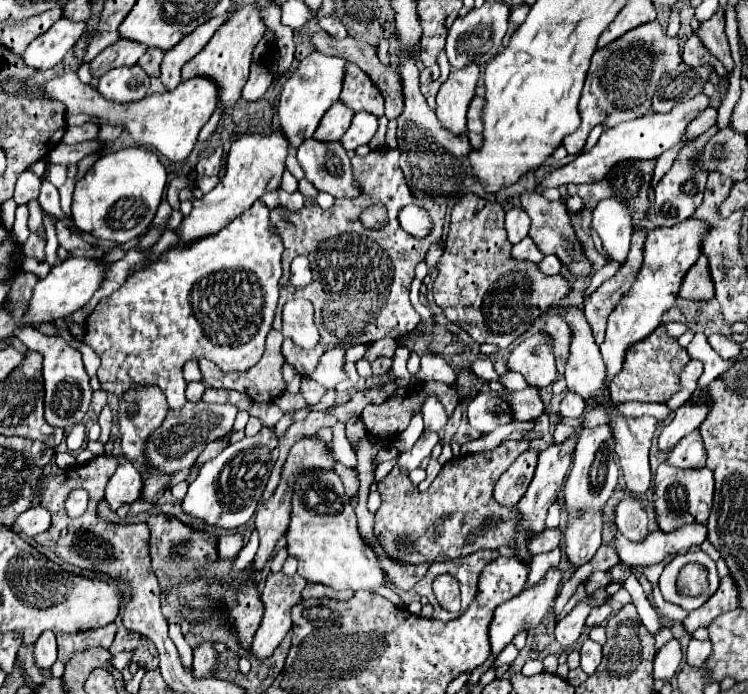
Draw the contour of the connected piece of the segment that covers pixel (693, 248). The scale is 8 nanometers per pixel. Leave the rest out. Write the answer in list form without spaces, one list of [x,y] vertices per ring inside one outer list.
[[[695,218],[675,224],[671,228],[655,228],[649,232],[639,280],[635,282],[635,288],[631,288],[627,294],[621,296],[619,304],[611,312],[605,340],[599,346],[607,368],[607,378],[605,378],[607,384],[621,372],[629,348],[645,340],[661,324],[663,312],[673,306],[679,294],[679,284],[683,282],[683,276],[687,274],[691,264],[695,264],[695,260],[701,256],[703,240],[707,238],[707,234],[709,234],[709,224],[705,220],[695,220]]]

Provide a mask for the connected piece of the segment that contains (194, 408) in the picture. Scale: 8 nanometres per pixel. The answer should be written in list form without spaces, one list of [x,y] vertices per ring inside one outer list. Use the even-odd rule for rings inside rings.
[[[203,400],[195,404],[189,402],[179,412],[169,410],[167,420],[151,434],[151,440],[147,442],[147,460],[151,460],[151,464],[155,464],[155,468],[161,472],[179,472],[183,468],[191,468],[211,440],[231,432],[235,416],[237,408],[233,404],[207,404]]]

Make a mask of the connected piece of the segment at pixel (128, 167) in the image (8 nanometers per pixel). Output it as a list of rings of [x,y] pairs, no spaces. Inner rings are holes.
[[[143,146],[107,152],[91,166],[83,180],[75,184],[71,208],[73,222],[77,228],[91,232],[97,238],[125,244],[147,232],[163,198],[165,182],[165,166],[159,162],[155,152]]]

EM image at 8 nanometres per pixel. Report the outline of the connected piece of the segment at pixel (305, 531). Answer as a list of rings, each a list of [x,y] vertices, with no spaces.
[[[307,470],[299,476],[293,496],[293,514],[287,530],[287,548],[299,558],[299,574],[333,590],[369,590],[387,584],[379,560],[357,532],[357,516],[333,470]]]

